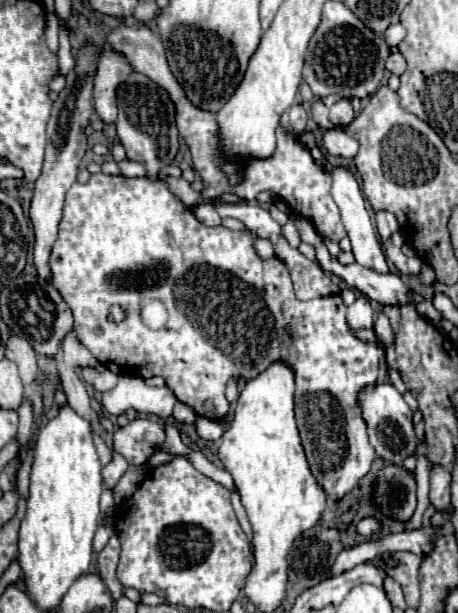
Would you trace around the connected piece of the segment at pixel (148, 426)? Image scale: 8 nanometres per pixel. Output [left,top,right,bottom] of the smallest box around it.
[113,418,165,466]

